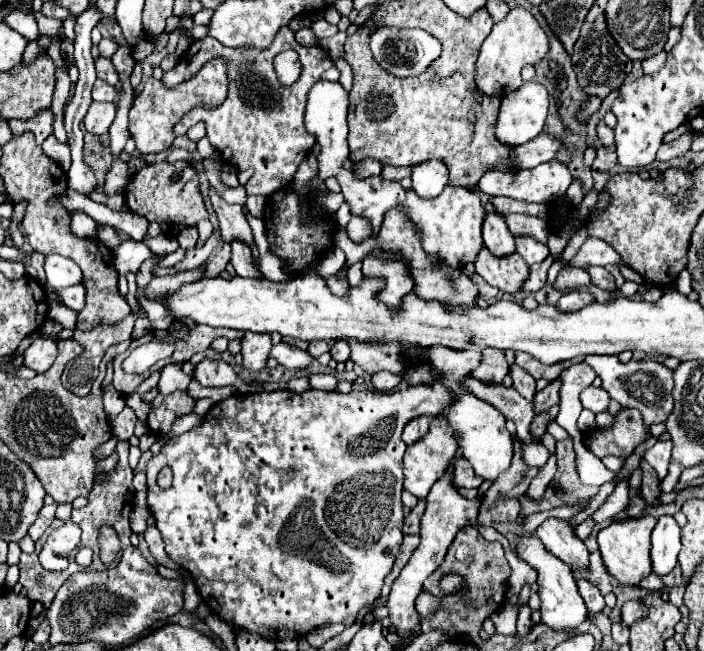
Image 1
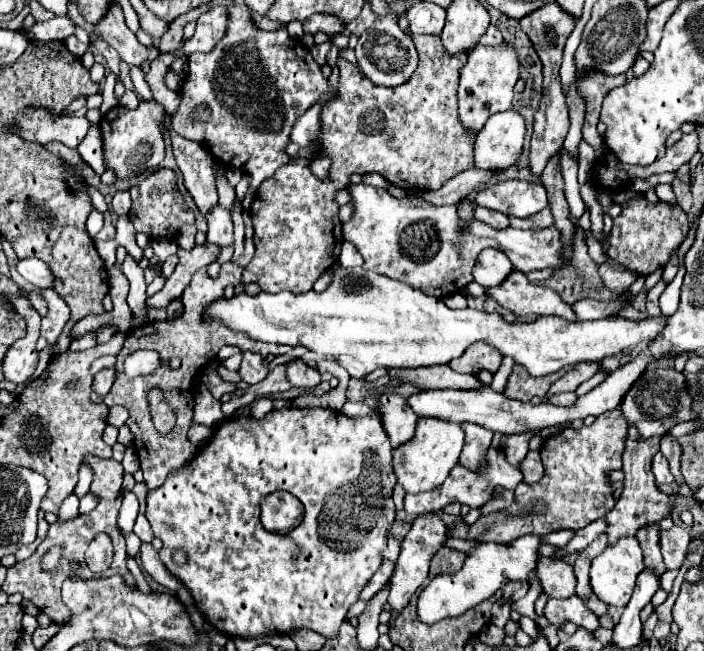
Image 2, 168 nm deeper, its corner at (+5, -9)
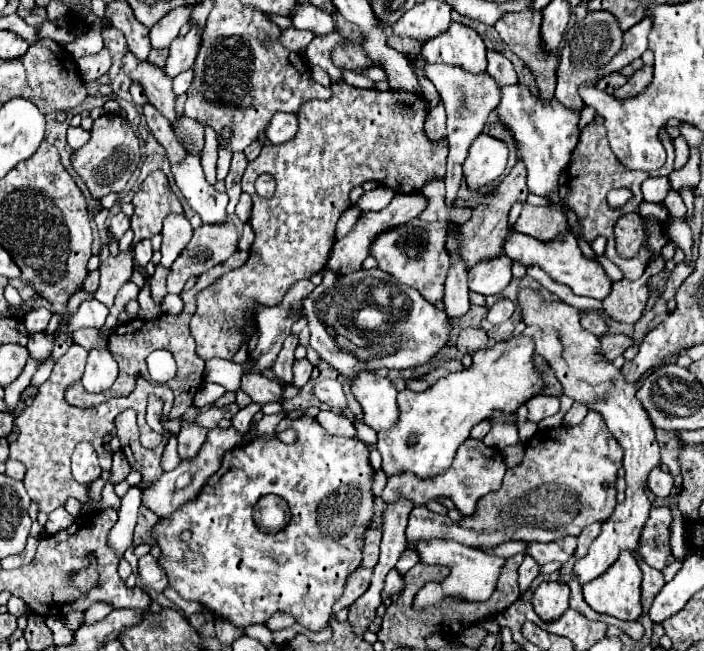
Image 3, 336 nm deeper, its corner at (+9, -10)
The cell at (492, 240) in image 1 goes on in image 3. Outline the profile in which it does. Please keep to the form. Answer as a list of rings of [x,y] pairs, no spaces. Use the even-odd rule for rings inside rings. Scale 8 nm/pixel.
[[[499,256],[499,260],[487,260],[487,264],[477,264],[469,272],[469,290],[483,296],[495,296],[505,290],[511,282],[511,258]]]

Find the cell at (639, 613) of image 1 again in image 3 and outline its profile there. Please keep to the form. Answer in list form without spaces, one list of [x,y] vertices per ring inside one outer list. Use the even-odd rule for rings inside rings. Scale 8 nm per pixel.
[[[639,560],[641,572],[643,572],[643,584],[641,584],[641,604],[643,604],[643,612],[647,614],[651,608],[653,598],[659,594],[659,590],[665,586],[663,574],[659,570],[653,570],[651,566],[643,564],[643,560]]]

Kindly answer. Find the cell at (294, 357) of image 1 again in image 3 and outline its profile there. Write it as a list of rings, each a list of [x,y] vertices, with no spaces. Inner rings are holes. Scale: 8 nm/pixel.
[[[323,380],[315,386],[313,392],[321,402],[325,402],[331,408],[341,408],[341,410],[347,408],[347,398],[343,394],[339,380]]]

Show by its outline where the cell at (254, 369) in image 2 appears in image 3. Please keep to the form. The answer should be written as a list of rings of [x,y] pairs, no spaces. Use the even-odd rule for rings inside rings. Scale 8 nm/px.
[[[245,374],[241,380],[241,390],[259,406],[269,402],[283,402],[283,388],[263,374]]]

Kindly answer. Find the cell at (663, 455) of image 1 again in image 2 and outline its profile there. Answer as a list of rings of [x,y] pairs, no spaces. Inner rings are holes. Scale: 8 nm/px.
[[[657,453],[657,455],[653,457],[653,475],[655,475],[657,485],[673,483],[673,481],[675,481],[675,477],[673,477],[671,471],[669,471],[669,463],[667,463],[667,459],[663,457],[663,453]]]

